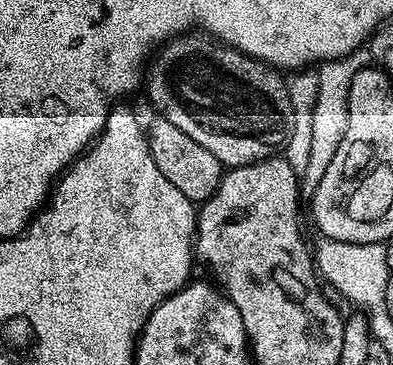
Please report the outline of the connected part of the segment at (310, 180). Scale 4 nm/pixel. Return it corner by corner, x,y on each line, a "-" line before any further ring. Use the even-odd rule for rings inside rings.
363,46
338,60
328,60
317,65
320,98
316,98
316,110
312,118
312,158
308,158
308,170
304,173
307,189
313,190
320,178
324,178
324,170
328,170
328,162
332,162
336,154
336,146
340,146
348,130
348,90
352,86
352,78
356,78
358,71
367,67
371,60
369,47

